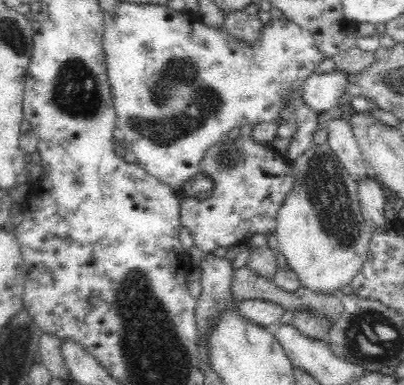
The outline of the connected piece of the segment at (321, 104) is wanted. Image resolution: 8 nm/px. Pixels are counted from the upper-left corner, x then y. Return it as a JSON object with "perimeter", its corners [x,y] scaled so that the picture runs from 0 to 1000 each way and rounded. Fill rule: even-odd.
{"perimeter":[[[842,179],[770,192],[748,221],[748,257],[775,283],[800,294],[859,260],[861,192]]]}

